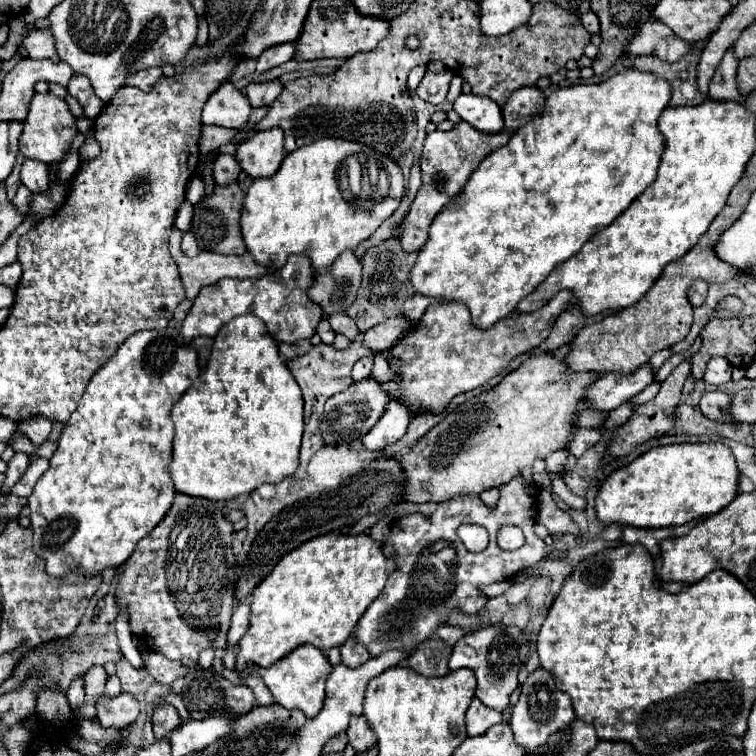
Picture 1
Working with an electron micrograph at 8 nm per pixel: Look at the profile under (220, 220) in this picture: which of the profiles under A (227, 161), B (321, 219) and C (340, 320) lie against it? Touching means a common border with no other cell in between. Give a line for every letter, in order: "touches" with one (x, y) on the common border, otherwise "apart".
A: touches (225, 184)
B: touches (239, 223)
C: apart

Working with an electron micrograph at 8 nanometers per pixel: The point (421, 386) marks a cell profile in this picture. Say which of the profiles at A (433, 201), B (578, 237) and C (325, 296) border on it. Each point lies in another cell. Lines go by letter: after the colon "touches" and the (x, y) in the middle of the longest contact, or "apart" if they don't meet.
A: apart
B: touches (470, 314)
C: apart

